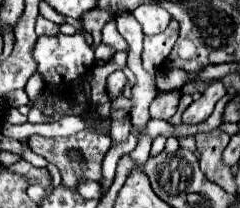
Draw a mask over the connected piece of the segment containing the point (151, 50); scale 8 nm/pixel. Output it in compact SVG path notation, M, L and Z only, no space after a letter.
M171 20L167 30L157 36L145 36L143 42L143 68L147 72L157 72L157 66L167 58L173 44L179 38L179 22Z

